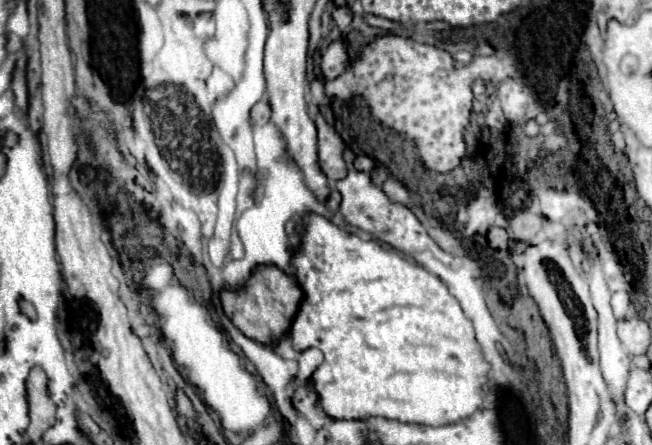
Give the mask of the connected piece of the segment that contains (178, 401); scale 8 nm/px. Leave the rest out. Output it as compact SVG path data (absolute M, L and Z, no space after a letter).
M176 390L174 408L176 408L178 416L184 416L184 418L194 418L194 416L196 416L196 412L194 412L194 408L192 408L192 402L188 400L188 396L186 396L182 390Z

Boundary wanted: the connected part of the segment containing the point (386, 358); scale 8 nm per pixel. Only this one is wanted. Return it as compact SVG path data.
M318 214L310 216L306 234L302 238L302 246L304 246L304 252L294 254L292 264L296 268L296 282L304 290L304 300L300 304L300 310L294 318L294 322L292 322L290 338L292 338L292 344L298 350L306 350L306 348L314 346L314 348L320 348L322 354L324 354L324 362L316 368L316 372L312 376L312 382L314 382L314 388L318 390L320 406L328 416L338 418L338 420L362 420L362 418L370 418L370 416L380 416L380 418L412 422L412 424L442 426L442 424L460 422L464 418L470 418L476 410L482 410L485 382L489 382L490 364L484 358L482 346L474 338L472 320L466 318L466 314L460 308L458 300L448 292L446 284L440 278L430 274L422 266L408 262L406 258L402 258L392 248L384 248L384 246L380 246L378 242L372 242L372 240L362 240L358 234L340 228L334 222L330 222L330 220L326 220L324 216L318 216Z

